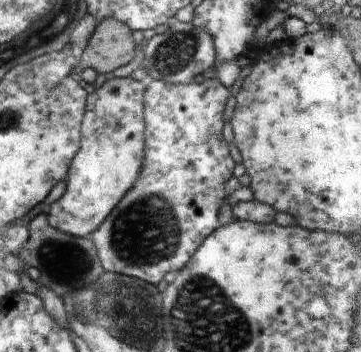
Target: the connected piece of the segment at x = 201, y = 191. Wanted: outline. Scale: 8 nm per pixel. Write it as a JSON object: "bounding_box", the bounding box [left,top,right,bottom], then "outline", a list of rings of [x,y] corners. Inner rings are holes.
{"bounding_box":[90,74,234,283],"outline":[[[209,74],[202,83],[172,84],[148,79],[146,88],[146,171],[138,187],[121,199],[114,215],[98,227],[98,235],[90,235],[101,266],[114,272],[154,283],[164,279],[168,271],[180,271],[190,261],[202,242],[218,227],[218,209],[226,201],[226,182],[232,177],[234,161],[228,143],[222,137],[222,109],[230,91],[215,75]]]}

